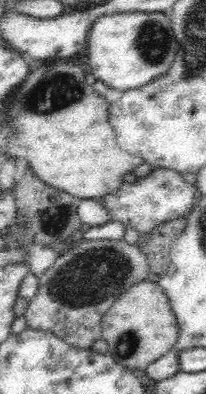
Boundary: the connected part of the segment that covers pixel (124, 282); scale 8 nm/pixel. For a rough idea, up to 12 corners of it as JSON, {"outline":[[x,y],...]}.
{"outline":[[124,239],[83,240],[37,277],[26,329],[91,350],[145,280]]}

